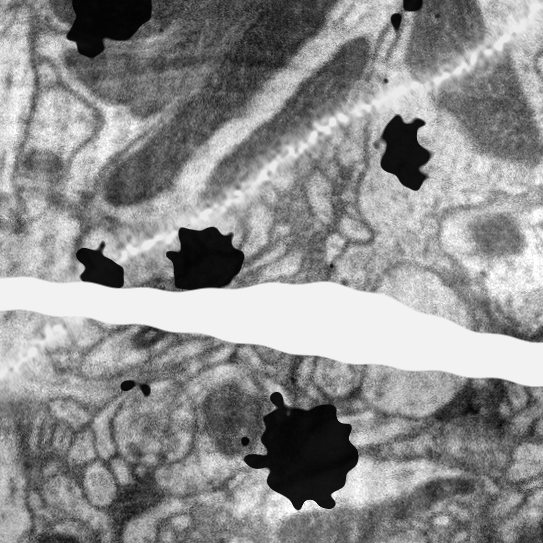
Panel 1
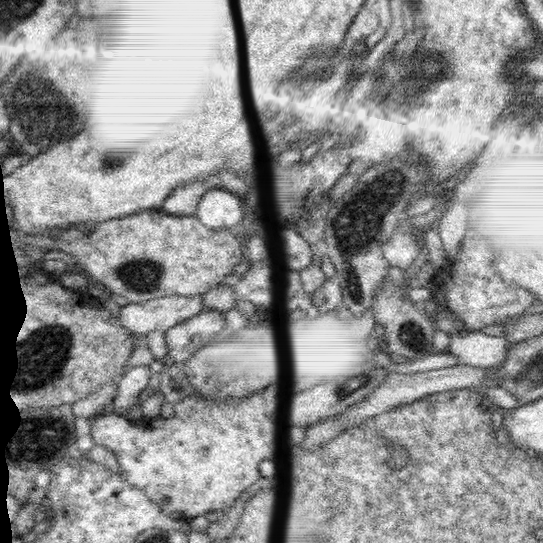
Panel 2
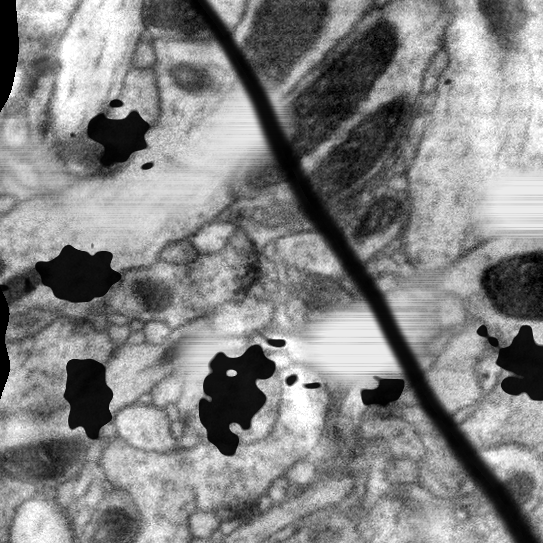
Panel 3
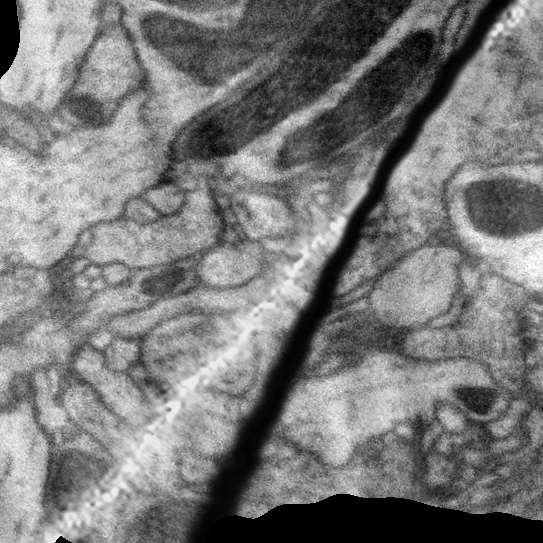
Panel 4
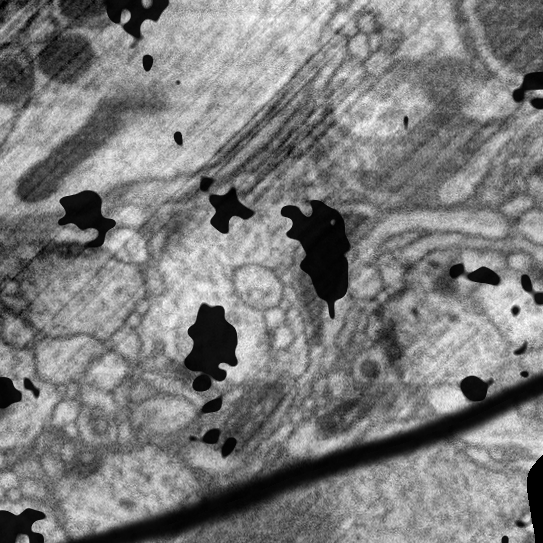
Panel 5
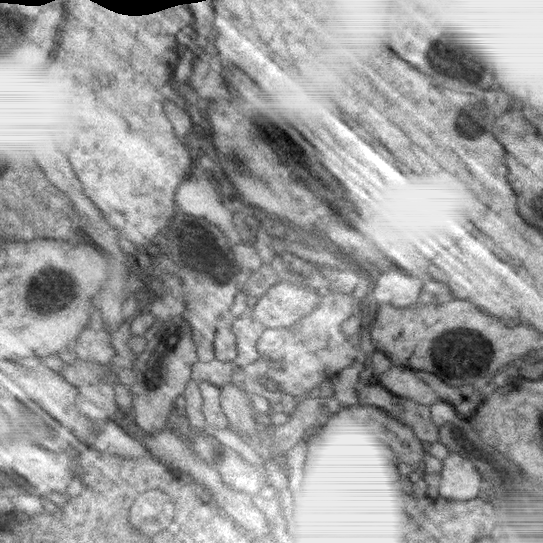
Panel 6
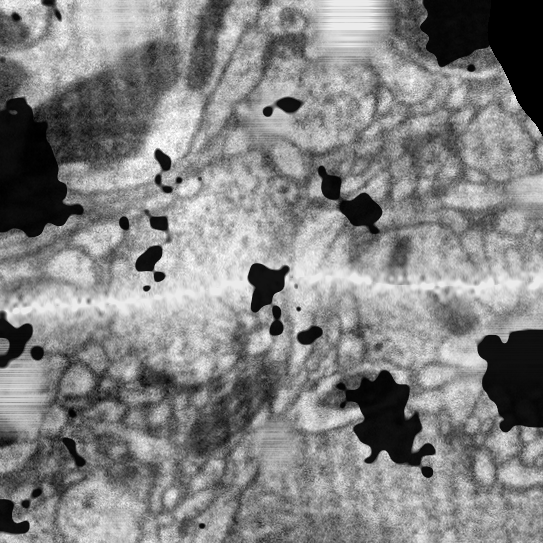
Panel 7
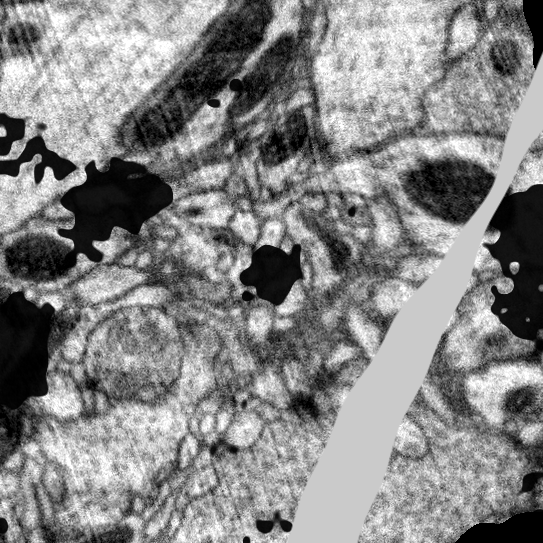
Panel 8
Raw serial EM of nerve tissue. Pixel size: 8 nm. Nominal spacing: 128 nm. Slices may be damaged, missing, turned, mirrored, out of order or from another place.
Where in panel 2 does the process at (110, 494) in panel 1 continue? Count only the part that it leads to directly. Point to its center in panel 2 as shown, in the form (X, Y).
(136, 381)

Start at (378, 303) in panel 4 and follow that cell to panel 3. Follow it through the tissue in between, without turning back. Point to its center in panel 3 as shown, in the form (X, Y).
(449, 385)

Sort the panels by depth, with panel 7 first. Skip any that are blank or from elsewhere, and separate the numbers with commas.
7, 5, 2, 6, 8, 3, 4, 1

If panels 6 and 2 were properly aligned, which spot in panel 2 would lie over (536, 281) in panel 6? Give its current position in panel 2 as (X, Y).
(72, 194)

